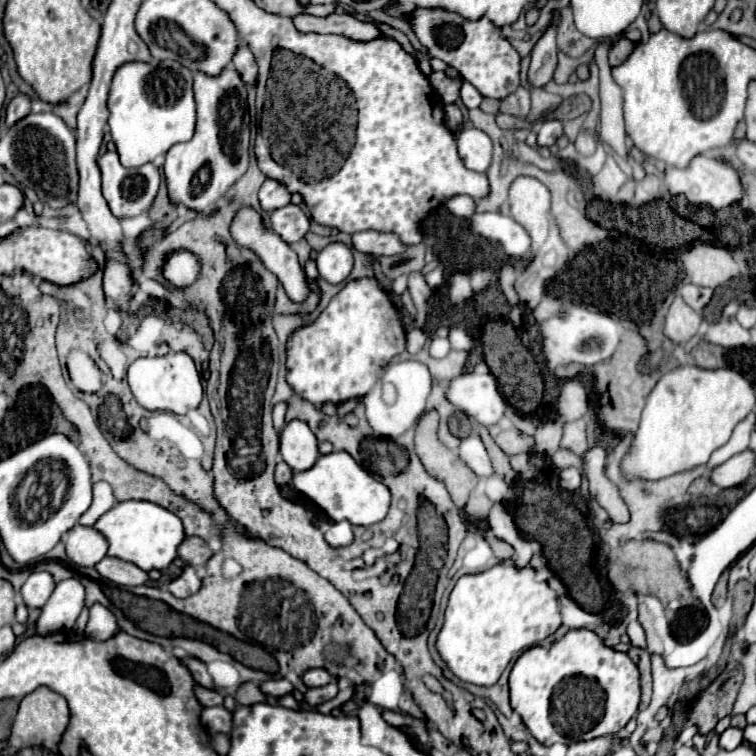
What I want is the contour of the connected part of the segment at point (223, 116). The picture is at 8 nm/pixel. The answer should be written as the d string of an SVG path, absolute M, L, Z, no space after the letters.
M227 66L221 76L211 78L195 72L195 102L197 102L197 128L189 142L181 142L169 148L165 154L165 180L171 204L183 204L199 216L211 216L217 212L219 200L229 192L229 188L247 172L249 168L249 108L247 108L247 88L237 76L233 66Z

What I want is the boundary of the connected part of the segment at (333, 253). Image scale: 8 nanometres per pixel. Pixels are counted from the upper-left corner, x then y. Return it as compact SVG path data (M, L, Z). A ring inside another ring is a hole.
M331 242L329 246L325 246L319 252L315 264L317 264L317 270L323 276L323 280L327 280L331 284L339 284L339 282L347 280L351 268L353 268L353 252L343 242Z

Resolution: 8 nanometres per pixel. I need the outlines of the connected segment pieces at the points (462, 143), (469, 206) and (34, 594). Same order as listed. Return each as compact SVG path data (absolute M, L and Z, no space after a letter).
M467 126L457 136L457 146L459 146L461 160L469 170L485 172L489 168L493 146L491 146L489 136L485 136L485 132Z
M459 194L459 196L451 196L447 202L445 202L447 210L455 216L463 216L463 218L471 218L475 214L475 208L473 208L473 198L471 196L465 196L465 194Z
M33 572L21 588L25 606L43 608L53 588L55 588L55 582L53 582L53 576L49 576L49 572Z

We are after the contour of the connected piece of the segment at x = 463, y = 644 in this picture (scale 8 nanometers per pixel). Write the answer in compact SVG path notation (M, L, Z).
M501 562L455 582L445 610L445 624L437 636L437 650L463 682L491 686L513 658L551 636L559 626L559 600L549 582L539 580L533 566L519 568Z

